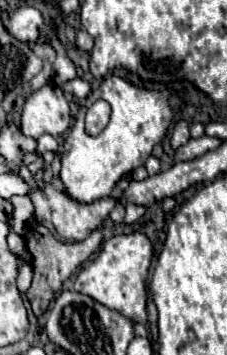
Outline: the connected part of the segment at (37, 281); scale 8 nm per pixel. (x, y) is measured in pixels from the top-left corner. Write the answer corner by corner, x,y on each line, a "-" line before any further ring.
31,223
27,233
29,233
27,235
27,249
33,255
33,285
27,291
27,299
33,305
33,313
39,317
39,315
43,315
49,309
51,301
61,291
63,281
69,279
77,271
77,267
83,265
95,251
99,251
99,247
103,243
103,233
99,229
95,229
87,239
83,239
79,243
69,243
69,245
57,241
49,233
49,229
43,227
43,225
39,225
39,223

